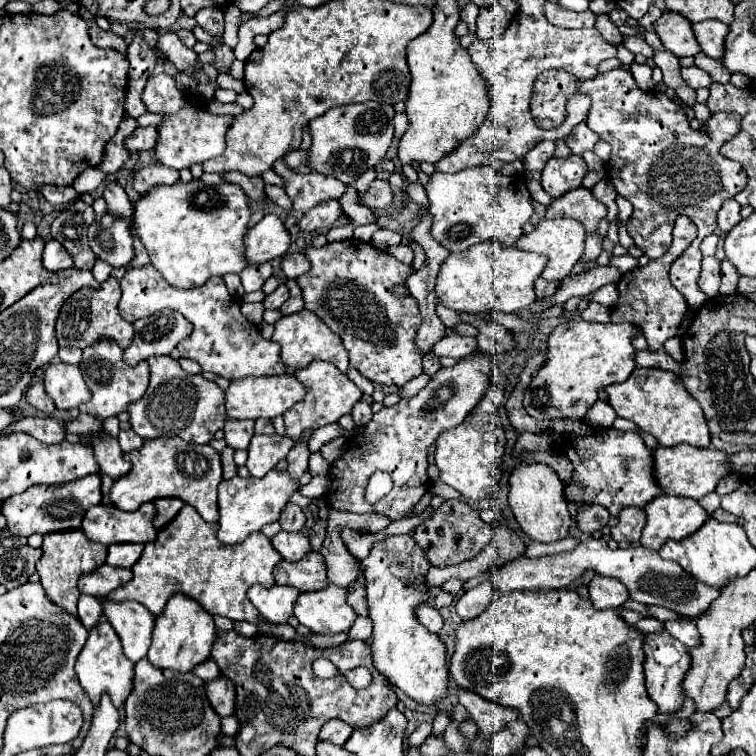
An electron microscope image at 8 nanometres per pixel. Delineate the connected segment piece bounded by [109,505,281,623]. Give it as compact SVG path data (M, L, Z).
M183 505L181 513L165 529L157 531L155 541L145 543L141 559L131 569L133 579L109 593L109 599L115 603L137 601L145 605L153 617L157 617L171 595L183 593L199 601L213 617L221 615L233 621L255 623L261 615L245 593L255 583L273 587L273 567L281 561L281 555L275 553L269 537L263 533L251 533L237 545L223 545L217 541L215 529L217 523L203 521L195 507Z

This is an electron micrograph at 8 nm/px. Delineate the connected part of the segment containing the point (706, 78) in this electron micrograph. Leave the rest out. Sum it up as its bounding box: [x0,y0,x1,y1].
[681,67,713,89]

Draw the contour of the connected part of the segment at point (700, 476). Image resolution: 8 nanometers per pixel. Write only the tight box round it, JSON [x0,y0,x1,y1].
[655,443,733,499]

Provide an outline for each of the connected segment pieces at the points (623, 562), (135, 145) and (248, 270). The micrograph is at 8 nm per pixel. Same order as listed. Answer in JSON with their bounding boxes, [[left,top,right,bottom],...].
[[493,537,719,617],[125,127,157,155],[241,263,271,293]]

